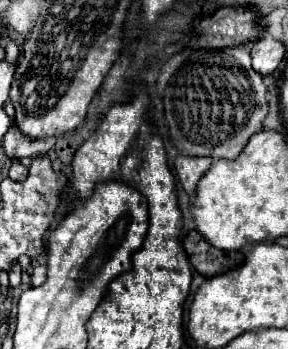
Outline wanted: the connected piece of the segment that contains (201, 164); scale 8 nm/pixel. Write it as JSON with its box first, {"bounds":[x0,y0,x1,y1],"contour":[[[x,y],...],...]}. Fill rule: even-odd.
{"bounds":[175,156,211,202],"contour":[[[177,156],[175,160],[175,172],[179,176],[179,182],[191,202],[197,196],[197,182],[203,178],[203,174],[211,166],[211,158],[187,158],[187,156]]]}

